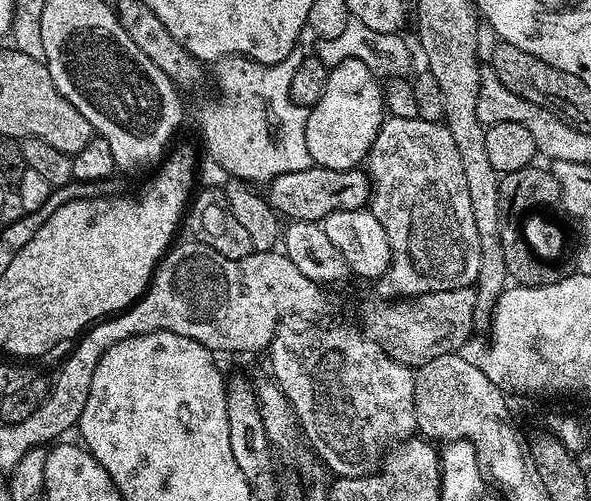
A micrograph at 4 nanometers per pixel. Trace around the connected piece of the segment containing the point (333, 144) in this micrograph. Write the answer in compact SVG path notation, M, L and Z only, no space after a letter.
M347 59L330 68L321 101L307 112L305 145L309 145L312 164L338 171L358 168L366 160L384 118L383 87L368 65Z

